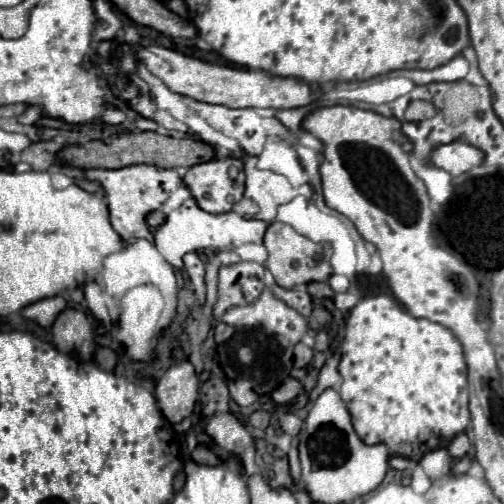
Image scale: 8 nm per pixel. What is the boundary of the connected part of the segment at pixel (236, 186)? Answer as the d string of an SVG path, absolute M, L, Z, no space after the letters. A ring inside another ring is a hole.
M213 158L209 162L191 166L183 180L189 186L197 204L205 212L213 212L213 214L229 212L233 208L233 204L243 198L243 192L245 192L243 160ZM231 166L235 166L239 170L235 180L229 176Z

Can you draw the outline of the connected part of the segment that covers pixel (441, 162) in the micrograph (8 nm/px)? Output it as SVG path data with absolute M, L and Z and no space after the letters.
M453 140L449 144L439 144L431 154L429 154L429 162L435 168L441 168L445 172L449 172L453 178L469 172L475 166L481 166L485 160L485 154L461 140Z

